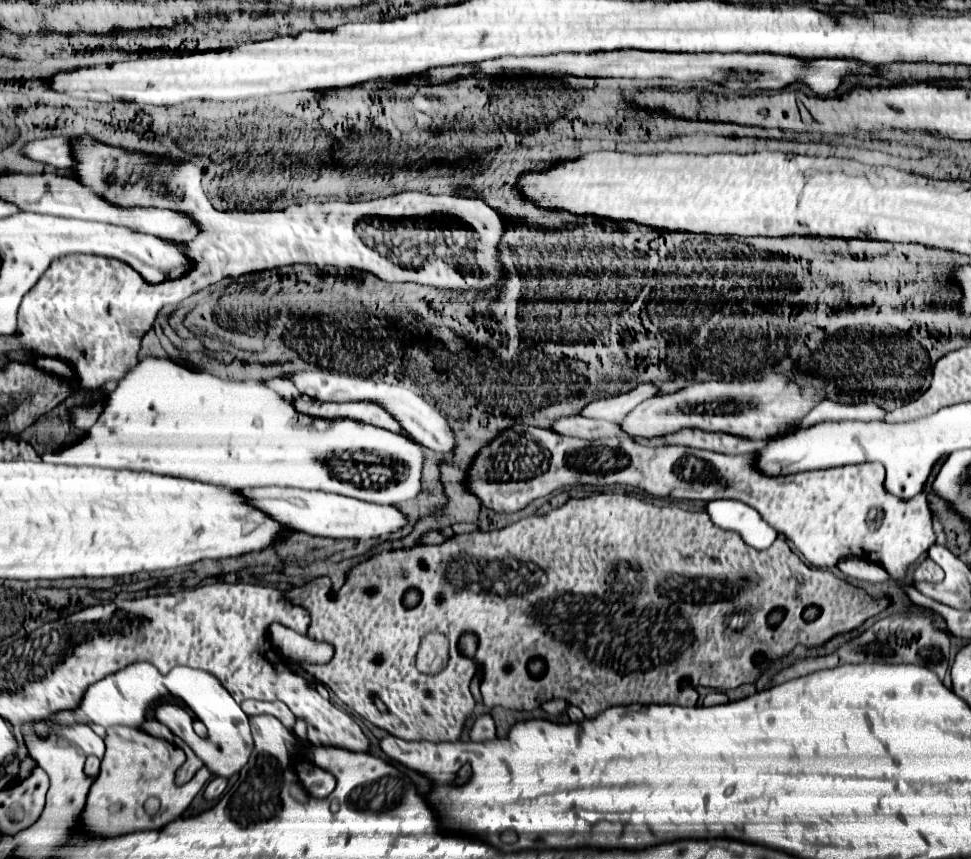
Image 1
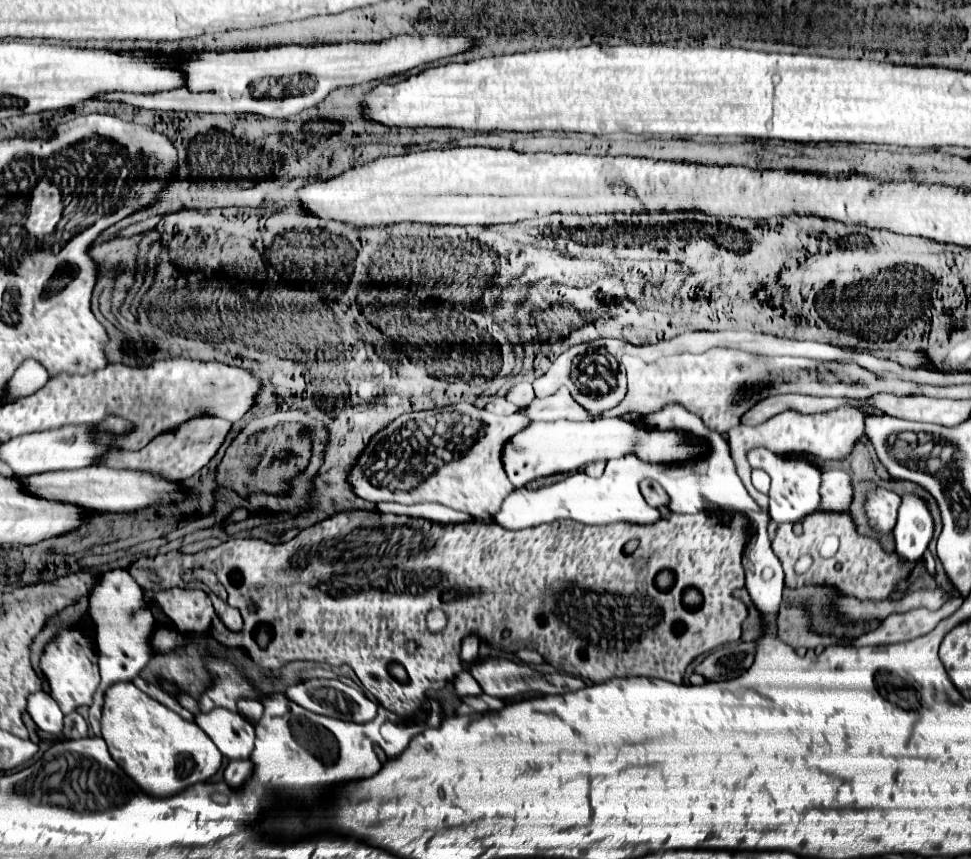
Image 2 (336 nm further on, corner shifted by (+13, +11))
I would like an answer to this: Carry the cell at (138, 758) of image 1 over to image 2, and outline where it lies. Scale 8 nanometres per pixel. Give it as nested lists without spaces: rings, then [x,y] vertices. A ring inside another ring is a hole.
[[[117,683],[107,689],[101,733],[113,761],[151,797],[173,797],[191,783],[207,781],[219,771],[223,759],[215,743],[195,723],[181,719],[133,683]]]

